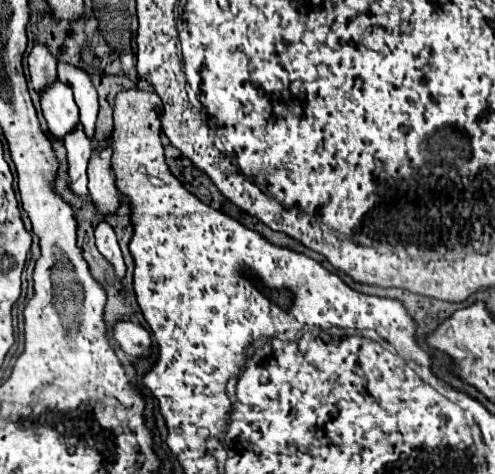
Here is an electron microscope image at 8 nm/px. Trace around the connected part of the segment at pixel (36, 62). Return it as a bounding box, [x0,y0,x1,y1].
[28,46,56,94]

